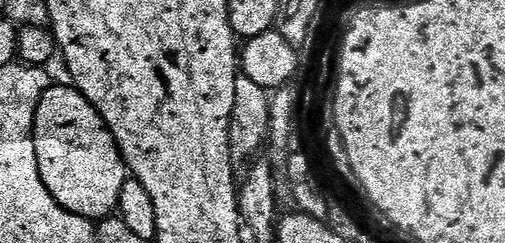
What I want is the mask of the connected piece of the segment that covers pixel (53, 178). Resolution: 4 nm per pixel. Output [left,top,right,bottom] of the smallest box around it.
[34,86,130,222]

